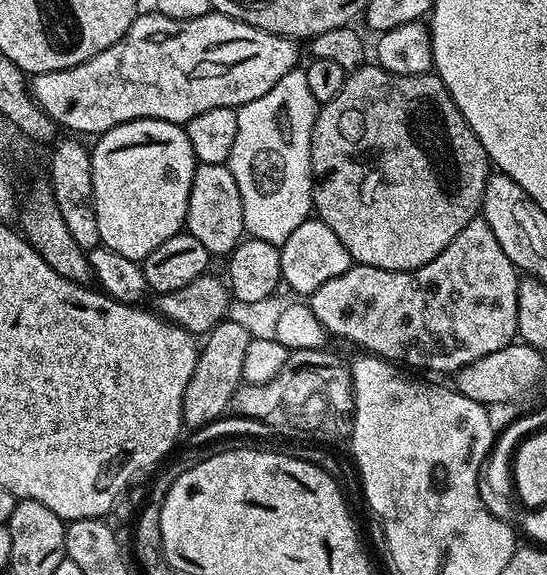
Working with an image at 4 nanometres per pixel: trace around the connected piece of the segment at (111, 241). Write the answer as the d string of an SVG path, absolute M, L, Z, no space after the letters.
M131 120L125 124L114 126L108 132L99 133L96 145L91 145L92 153L92 181L94 182L94 210L98 214L98 234L103 247L122 254L125 258L139 260L141 262L148 257L151 252L158 250L166 238L174 238L185 227L188 219L188 203L190 202L190 186L196 173L197 158L194 150L190 150L190 138L187 131L181 125L169 120Z

